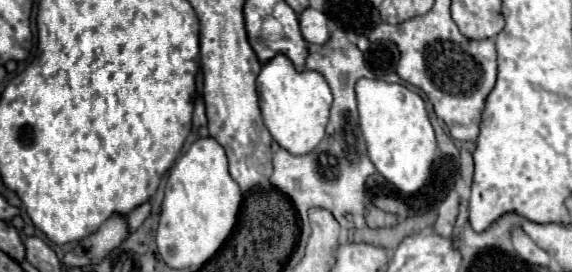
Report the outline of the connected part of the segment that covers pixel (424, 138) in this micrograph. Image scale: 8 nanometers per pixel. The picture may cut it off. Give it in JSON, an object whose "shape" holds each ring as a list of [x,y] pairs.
{"shape":[[[358,79],[356,101],[368,157],[378,173],[402,193],[416,193],[428,179],[436,157],[436,137],[422,97],[400,85],[380,79]]]}

